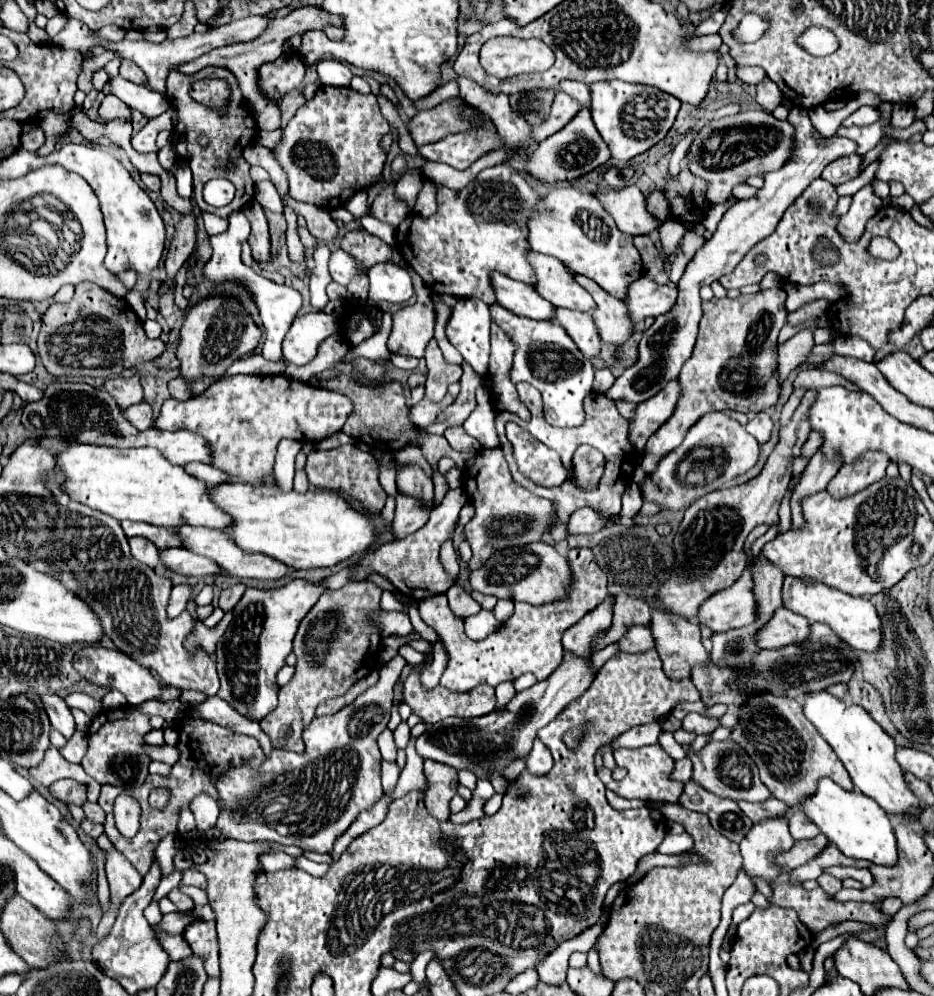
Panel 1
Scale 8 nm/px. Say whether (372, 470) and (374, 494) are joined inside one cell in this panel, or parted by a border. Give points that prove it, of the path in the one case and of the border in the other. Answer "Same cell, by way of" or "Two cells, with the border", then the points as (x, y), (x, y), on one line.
Same cell, by way of (369, 485)

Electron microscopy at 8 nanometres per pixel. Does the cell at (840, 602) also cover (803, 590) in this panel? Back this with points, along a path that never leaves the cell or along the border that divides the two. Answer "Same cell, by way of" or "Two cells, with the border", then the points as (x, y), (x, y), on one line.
Same cell, by way of (804, 599)

